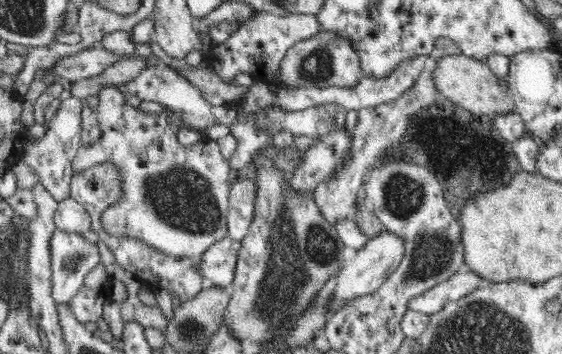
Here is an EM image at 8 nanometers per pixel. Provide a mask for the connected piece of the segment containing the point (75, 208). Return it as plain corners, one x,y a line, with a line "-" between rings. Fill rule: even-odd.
69,197
58,203
53,219
57,228
65,233
83,234
92,229
90,215
75,200

